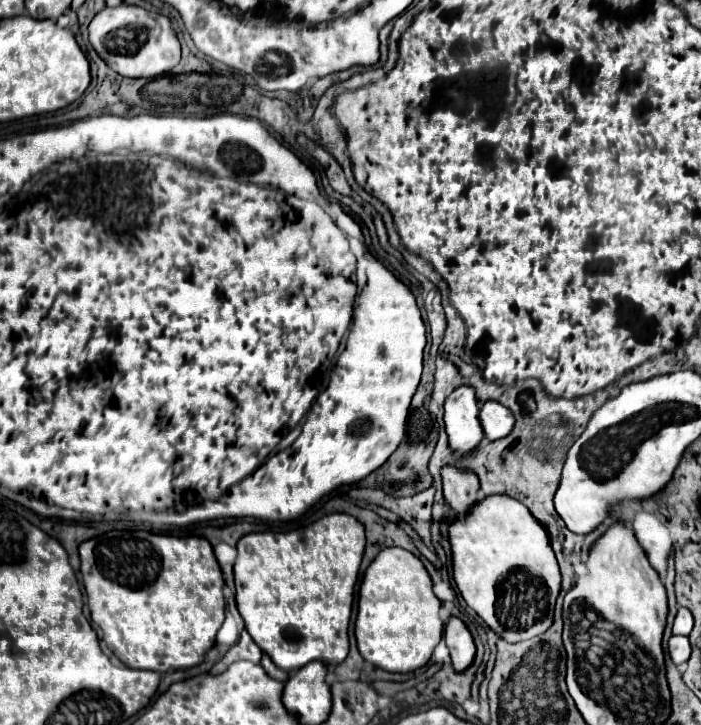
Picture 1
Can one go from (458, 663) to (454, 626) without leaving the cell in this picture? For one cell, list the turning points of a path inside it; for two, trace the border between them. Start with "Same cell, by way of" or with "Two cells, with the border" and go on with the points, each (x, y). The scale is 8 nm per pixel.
Same cell, by way of (460, 661)

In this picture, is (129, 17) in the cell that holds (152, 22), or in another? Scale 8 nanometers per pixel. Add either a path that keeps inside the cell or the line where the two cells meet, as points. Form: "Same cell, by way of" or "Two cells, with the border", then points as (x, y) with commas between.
Same cell, by way of (130, 18)

